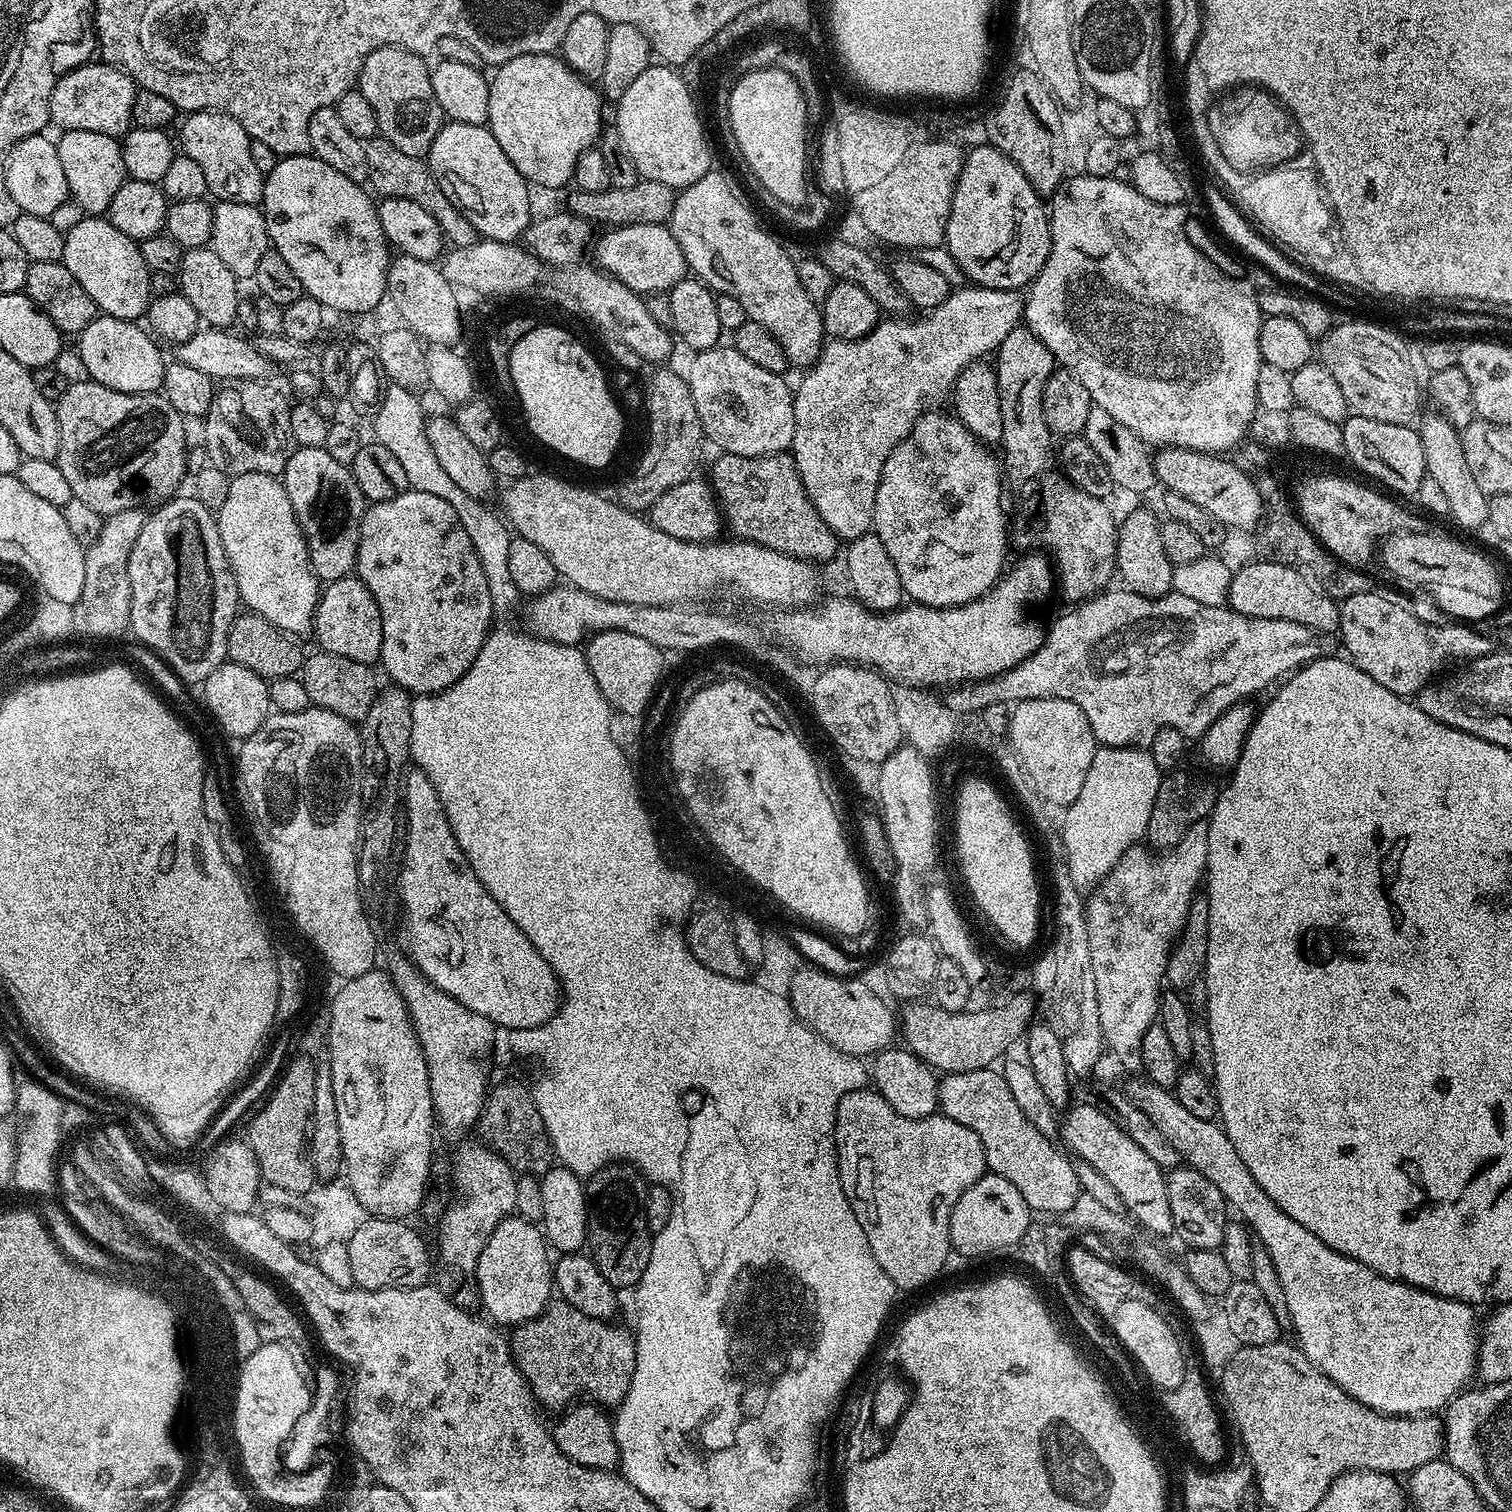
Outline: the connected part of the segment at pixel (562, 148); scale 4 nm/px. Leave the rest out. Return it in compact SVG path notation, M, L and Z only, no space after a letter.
M550 52L522 54L499 65L493 72L496 73L491 73L488 86L490 114L486 127L492 131L494 138L498 138L498 146L502 146L506 158L514 162L518 174L522 174L524 180L529 184L563 189L563 184L575 177L578 158L582 158L584 151L599 141L605 123L604 108L600 105L601 89L577 75L559 55Z

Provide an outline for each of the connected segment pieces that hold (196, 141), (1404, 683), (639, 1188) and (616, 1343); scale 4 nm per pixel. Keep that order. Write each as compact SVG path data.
M193 112L185 115L183 120L179 125L179 147L183 155L198 162L198 167L206 178L209 193L213 197L216 195L217 201L259 205L264 198L265 173L260 172L258 166L254 166L253 139L245 128L225 112Z
M1375 590L1351 595L1339 601L1339 606L1338 640L1340 636L1348 651L1345 652L1347 659L1356 664L1358 670L1370 674L1378 686L1386 686L1386 690L1394 690L1394 694L1405 698L1415 697L1433 683L1451 660L1471 662L1488 655L1494 648L1494 644L1467 623L1427 624L1419 620L1410 609L1400 605L1399 598L1392 592Z
M617 1162L607 1165L601 1172L595 1172L587 1181L586 1192L589 1197L594 1198L588 1210L588 1238L586 1241L586 1248L592 1261L596 1263L598 1270L602 1270L602 1278L606 1278L606 1282L610 1282L612 1288L617 1290L635 1289L650 1262L650 1250L654 1235L648 1229L648 1223L644 1217L644 1201L641 1199L646 1192L644 1177L635 1168Z
M556 1298L549 1303L538 1318L519 1325L513 1331L516 1333L510 1336L512 1358L532 1388L532 1394L536 1397L537 1405L541 1409L549 1408L550 1411L559 1413L567 1409L579 1397L576 1396L579 1392L585 1392L588 1395L585 1397L589 1401L605 1409L619 1409L620 1403L632 1388L636 1365L636 1338L631 1327L623 1328L622 1325L616 1323L590 1318L582 1314L582 1310L570 1306L565 1300Z

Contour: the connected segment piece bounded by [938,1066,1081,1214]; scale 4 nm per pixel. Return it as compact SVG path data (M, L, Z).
M995 1067L941 1075L938 1080L938 1102L943 1115L954 1118L954 1122L962 1122L962 1126L978 1134L984 1147L987 1171L1011 1182L1018 1194L1026 1198L1033 1213L1063 1214L1074 1206L1074 1202L1078 1202L1081 1189L1071 1159L1059 1147L1056 1149L1057 1145L1043 1137L1041 1131L1022 1114L1010 1086Z

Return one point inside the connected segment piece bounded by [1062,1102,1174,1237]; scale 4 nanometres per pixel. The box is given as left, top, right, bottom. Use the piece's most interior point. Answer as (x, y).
(1141, 1183)

